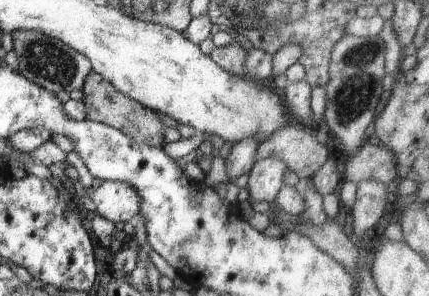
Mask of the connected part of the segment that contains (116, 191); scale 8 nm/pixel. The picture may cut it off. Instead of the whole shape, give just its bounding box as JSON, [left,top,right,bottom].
[91,180,141,224]

